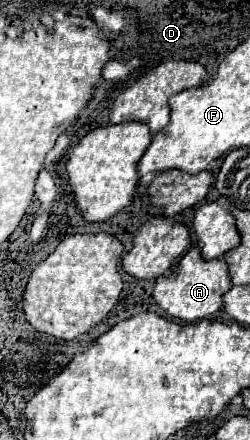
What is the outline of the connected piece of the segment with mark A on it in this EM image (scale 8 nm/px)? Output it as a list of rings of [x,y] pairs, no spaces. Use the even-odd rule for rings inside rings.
[[[192,247],[178,263],[176,271],[172,271],[170,277],[158,277],[156,287],[154,287],[154,301],[158,303],[160,309],[164,309],[170,317],[182,319],[186,323],[196,323],[200,319],[206,319],[214,315],[222,307],[222,297],[224,293],[232,287],[230,275],[228,275],[228,265],[224,259],[214,259],[206,261],[200,255],[198,247]]]

